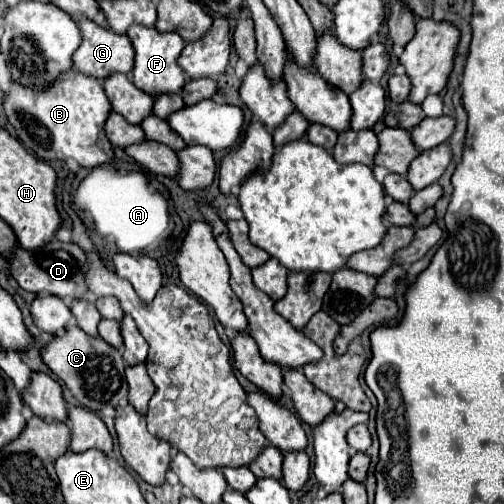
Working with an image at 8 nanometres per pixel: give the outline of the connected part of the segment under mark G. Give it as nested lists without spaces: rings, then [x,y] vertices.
[[[85,17],[79,29],[83,41],[73,55],[75,71],[101,81],[113,73],[129,75],[133,71],[133,47],[127,35],[115,35],[111,29],[103,29]]]

